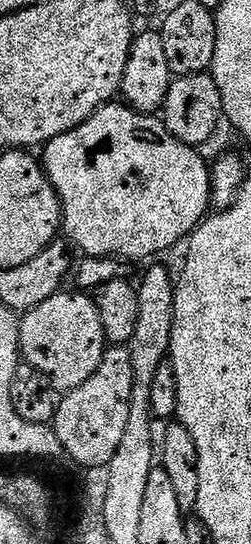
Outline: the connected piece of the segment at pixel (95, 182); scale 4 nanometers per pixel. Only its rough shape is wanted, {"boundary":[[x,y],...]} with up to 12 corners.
{"boundary":[[102,105],[43,145],[92,258],[183,241],[209,165],[163,119]]}

